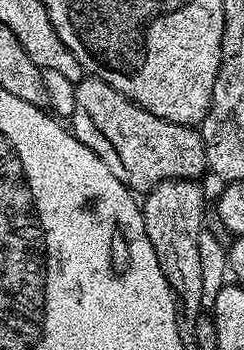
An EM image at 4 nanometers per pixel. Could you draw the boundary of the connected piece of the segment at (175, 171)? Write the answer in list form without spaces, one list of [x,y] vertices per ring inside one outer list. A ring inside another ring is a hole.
[[[82,76],[75,86],[75,109],[71,118],[73,136],[95,151],[95,155],[107,163],[107,171],[127,188],[144,195],[164,181],[197,181],[206,176],[207,155],[196,128],[151,115],[151,111],[140,109],[115,91],[115,87],[95,76]]]

